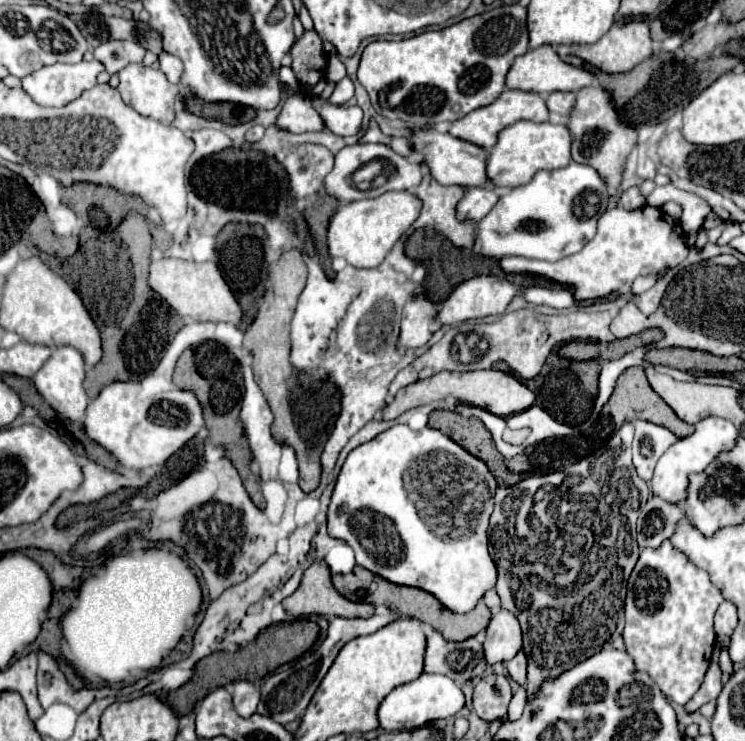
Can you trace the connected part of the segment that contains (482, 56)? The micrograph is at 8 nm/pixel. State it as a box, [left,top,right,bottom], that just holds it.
[358,4,528,126]

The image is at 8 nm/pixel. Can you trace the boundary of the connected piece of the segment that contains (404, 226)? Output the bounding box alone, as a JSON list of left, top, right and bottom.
[328,192,422,268]

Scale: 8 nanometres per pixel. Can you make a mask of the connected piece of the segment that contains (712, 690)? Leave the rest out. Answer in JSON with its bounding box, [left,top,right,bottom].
[684,662,722,714]

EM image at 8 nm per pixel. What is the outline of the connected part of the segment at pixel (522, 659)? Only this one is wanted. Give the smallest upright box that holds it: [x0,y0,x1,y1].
[506,650,526,684]

